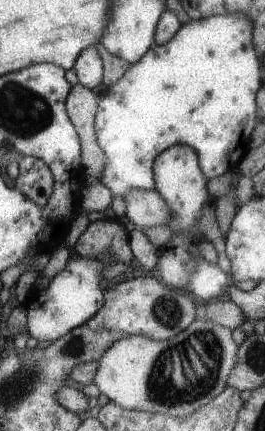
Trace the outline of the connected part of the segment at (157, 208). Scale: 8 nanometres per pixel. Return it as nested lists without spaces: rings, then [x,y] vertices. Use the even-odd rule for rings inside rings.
[[[130,189],[123,196],[127,216],[136,226],[150,228],[167,224],[171,211],[161,194],[154,190]]]

